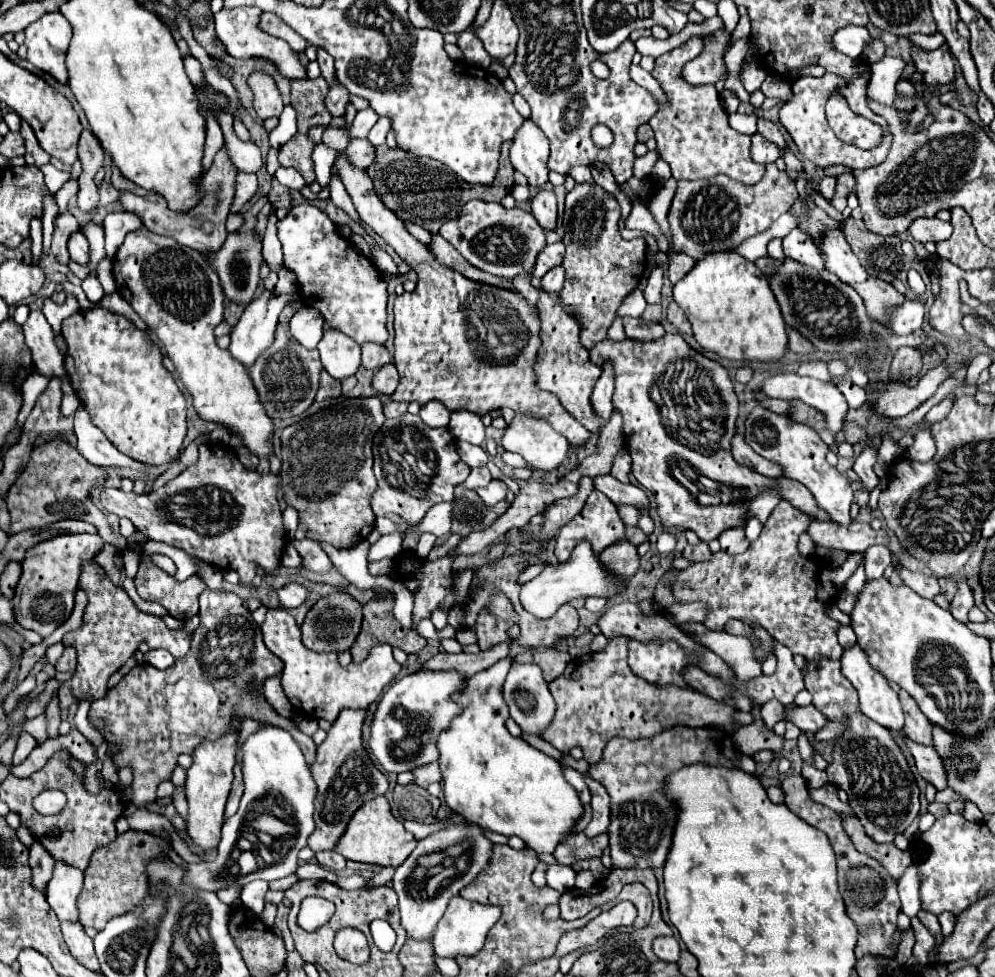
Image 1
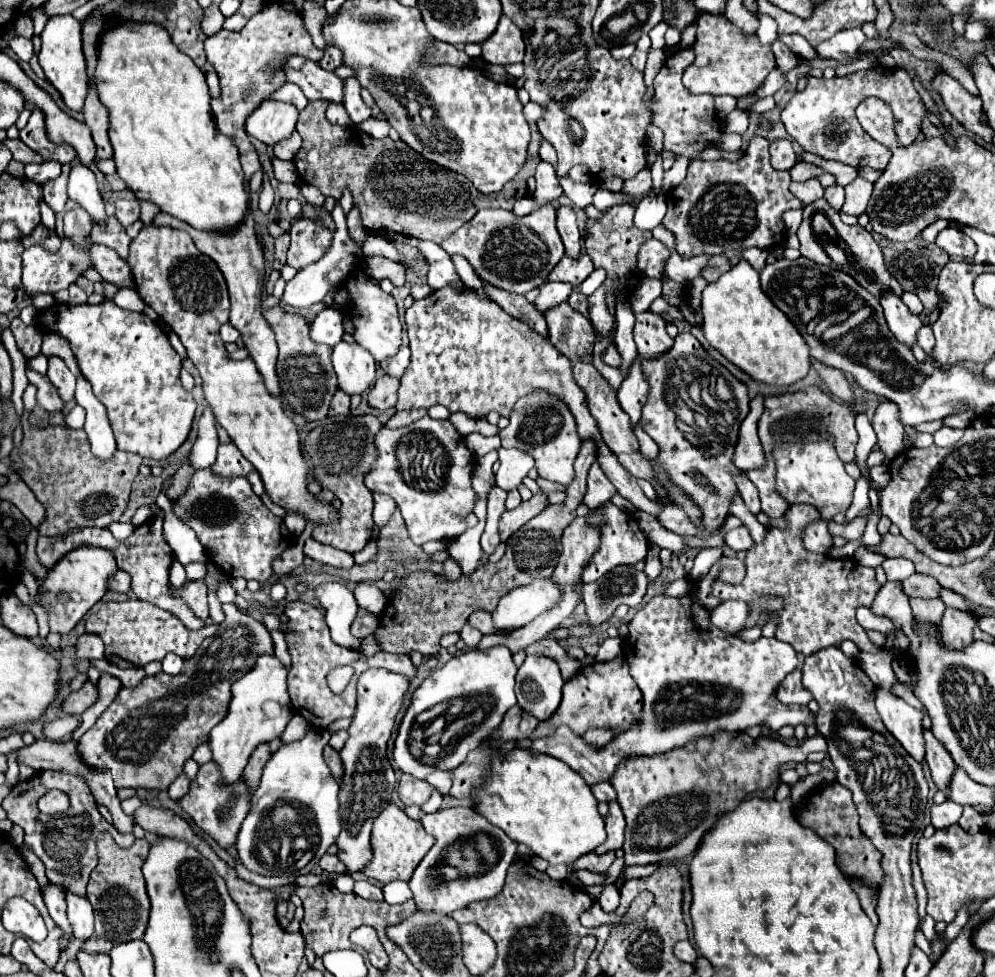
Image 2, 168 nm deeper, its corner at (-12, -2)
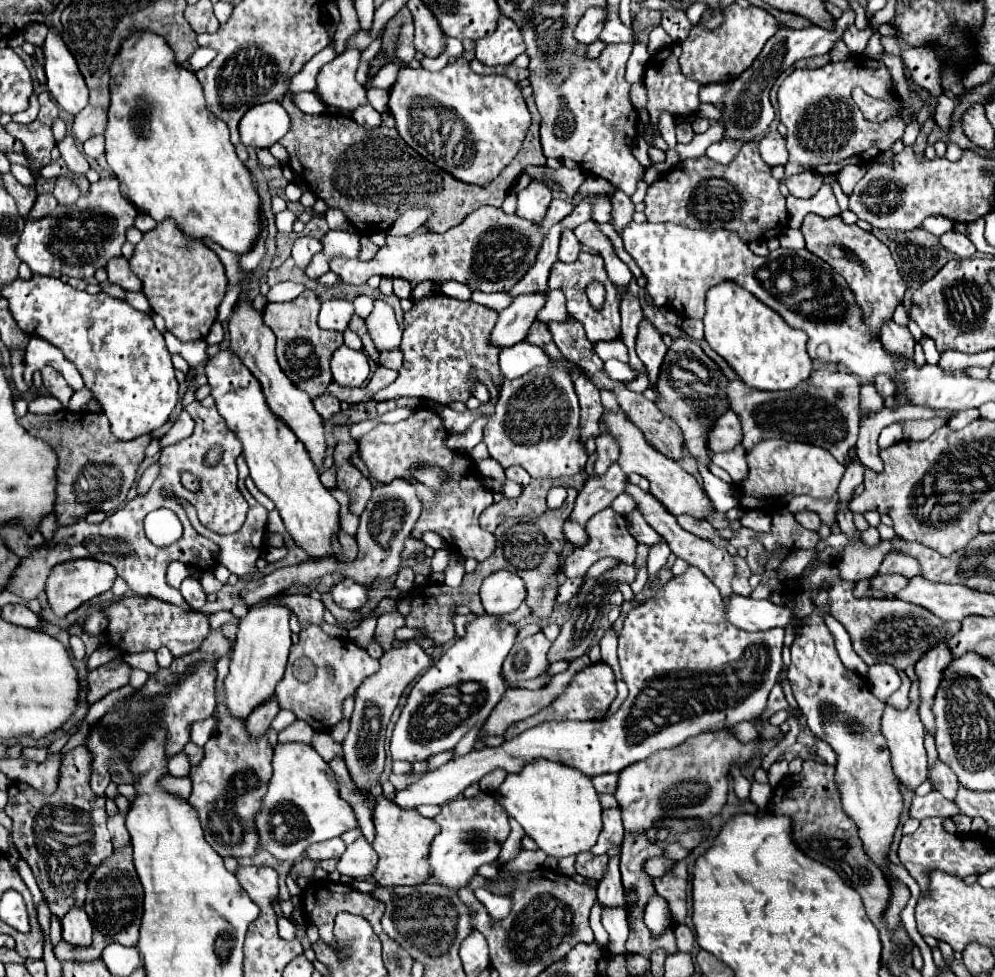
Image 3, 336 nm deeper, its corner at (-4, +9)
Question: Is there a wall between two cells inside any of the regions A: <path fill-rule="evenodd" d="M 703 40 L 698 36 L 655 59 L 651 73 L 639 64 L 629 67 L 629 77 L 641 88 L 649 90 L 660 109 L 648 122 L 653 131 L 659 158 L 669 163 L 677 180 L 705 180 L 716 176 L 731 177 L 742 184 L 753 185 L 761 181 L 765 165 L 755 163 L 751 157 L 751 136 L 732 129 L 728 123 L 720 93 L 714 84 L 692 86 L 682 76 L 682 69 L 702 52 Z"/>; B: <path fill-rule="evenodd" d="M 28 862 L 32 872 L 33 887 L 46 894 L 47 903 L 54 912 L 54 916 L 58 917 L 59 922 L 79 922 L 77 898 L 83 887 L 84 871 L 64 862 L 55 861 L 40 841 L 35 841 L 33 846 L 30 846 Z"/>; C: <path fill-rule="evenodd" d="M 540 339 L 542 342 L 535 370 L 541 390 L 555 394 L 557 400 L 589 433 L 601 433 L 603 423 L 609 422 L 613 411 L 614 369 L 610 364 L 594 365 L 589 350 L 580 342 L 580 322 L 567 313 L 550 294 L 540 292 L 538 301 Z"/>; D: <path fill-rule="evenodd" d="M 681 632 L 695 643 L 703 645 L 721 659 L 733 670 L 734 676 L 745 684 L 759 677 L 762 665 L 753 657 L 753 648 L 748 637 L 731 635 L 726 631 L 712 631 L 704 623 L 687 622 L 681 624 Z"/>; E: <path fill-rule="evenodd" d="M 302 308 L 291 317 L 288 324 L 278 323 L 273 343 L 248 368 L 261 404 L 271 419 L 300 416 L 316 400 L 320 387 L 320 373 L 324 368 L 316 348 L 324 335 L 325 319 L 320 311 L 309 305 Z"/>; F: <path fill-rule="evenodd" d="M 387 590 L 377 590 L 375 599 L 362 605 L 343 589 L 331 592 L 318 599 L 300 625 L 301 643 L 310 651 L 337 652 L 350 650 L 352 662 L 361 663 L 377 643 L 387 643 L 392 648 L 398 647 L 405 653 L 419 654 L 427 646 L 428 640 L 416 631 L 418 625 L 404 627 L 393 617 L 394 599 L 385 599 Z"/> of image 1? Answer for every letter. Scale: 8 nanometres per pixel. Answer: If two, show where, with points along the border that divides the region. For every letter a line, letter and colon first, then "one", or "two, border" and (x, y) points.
A: two, border (651, 73), (667, 99), (667, 102), (660, 108)
B: two, border (56, 861), (52, 874), (45, 886), (46, 893)
C: two, border (602, 366), (600, 375), (592, 388), (589, 402), (595, 414), (603, 422)
D: one
E: two, border (288, 324), (290, 334), (299, 343), (308, 349), (315, 348)
F: two, border (362, 605), (360, 628), (356, 638), (349, 647), (350, 649)

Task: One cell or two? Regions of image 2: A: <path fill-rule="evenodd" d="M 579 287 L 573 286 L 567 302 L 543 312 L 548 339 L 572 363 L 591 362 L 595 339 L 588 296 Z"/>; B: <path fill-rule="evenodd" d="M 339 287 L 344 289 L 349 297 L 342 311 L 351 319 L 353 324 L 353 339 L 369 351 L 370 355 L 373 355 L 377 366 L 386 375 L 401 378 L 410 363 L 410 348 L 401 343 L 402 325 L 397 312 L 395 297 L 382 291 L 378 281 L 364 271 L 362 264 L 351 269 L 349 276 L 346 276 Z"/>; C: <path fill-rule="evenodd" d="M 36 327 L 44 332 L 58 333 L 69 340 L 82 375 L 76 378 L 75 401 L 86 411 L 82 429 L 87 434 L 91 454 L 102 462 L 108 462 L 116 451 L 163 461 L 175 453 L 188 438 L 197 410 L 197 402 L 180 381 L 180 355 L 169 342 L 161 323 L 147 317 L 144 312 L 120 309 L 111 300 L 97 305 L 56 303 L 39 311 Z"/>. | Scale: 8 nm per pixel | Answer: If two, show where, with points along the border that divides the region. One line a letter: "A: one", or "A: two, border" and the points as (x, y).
A: two, border (567, 301), (573, 309), (580, 312), (590, 321)
B: two, border (402, 345), (395, 354), (386, 356), (377, 363)
C: two, border (82, 375), (91, 386), (91, 390), (96, 398), (105, 408), (110, 429), (118, 449)

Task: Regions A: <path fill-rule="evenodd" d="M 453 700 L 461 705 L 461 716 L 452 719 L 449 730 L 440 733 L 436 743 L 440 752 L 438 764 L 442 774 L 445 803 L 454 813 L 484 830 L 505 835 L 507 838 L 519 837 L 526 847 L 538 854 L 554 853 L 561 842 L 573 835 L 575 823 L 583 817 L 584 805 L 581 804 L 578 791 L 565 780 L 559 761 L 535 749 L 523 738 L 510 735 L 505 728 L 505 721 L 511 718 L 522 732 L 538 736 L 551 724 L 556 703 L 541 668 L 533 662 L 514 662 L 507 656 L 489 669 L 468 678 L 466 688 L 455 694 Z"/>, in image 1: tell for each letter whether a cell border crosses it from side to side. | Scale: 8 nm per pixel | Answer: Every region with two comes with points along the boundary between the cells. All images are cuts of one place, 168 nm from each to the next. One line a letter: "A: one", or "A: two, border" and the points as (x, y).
A: two, border (514, 662), (509, 667), (501, 687), (502, 698), (510, 717)

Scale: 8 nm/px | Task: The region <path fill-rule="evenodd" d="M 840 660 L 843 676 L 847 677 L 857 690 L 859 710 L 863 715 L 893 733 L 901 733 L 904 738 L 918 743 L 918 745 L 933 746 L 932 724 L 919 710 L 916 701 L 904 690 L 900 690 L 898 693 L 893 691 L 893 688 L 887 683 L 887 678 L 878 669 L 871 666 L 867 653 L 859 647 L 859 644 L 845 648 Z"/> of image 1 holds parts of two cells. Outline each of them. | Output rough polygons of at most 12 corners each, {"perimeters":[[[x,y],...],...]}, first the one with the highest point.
{"perimeters":[[[855,644],[844,649],[843,676],[857,690],[861,713],[901,733],[898,693]],[[898,692],[904,714],[902,736],[933,746],[932,724],[913,697]]]}

